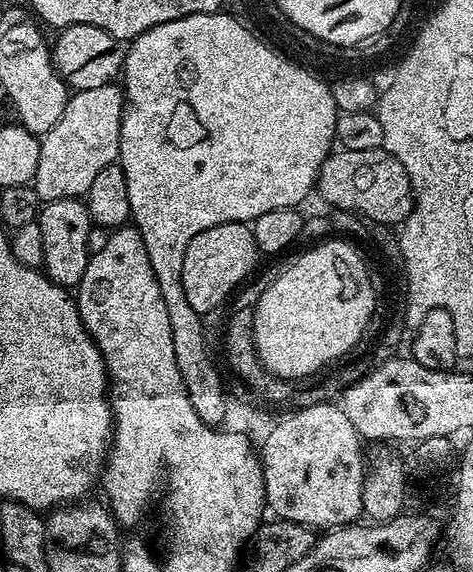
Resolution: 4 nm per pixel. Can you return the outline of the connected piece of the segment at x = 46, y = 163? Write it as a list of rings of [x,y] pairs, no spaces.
[[[117,84],[70,93],[67,108],[51,132],[41,138],[39,168],[31,183],[42,203],[60,198],[81,198],[103,168],[118,161],[119,132],[125,115],[125,95]]]

